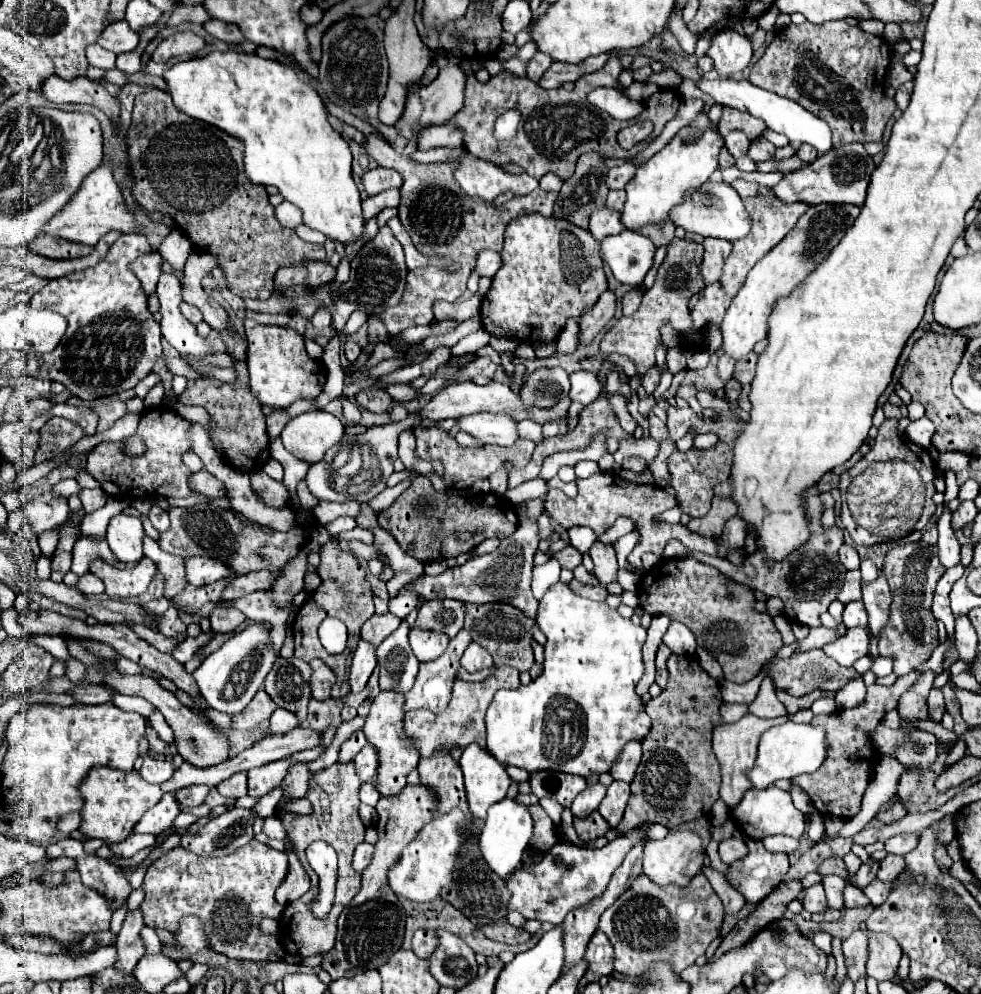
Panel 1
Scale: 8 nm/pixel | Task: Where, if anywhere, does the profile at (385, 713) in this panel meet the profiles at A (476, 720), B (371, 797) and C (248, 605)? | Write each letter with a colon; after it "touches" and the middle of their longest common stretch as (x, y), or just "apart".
A: touches (409, 739)
B: touches (376, 789)
C: apart

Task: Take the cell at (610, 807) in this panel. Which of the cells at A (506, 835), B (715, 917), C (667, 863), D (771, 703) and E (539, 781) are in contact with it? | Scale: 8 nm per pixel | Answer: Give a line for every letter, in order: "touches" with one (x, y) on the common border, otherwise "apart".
A: apart
B: apart
C: apart
D: apart
E: apart

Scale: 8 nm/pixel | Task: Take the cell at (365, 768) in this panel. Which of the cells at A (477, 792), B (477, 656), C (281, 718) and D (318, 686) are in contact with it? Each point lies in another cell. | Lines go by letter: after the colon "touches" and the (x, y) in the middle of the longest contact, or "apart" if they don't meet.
A: apart
B: apart
C: apart
D: apart

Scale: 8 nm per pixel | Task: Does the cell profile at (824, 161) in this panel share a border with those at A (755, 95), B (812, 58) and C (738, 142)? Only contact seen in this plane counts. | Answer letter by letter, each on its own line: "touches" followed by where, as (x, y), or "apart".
A: touches (826, 151)
B: touches (848, 143)
C: apart

